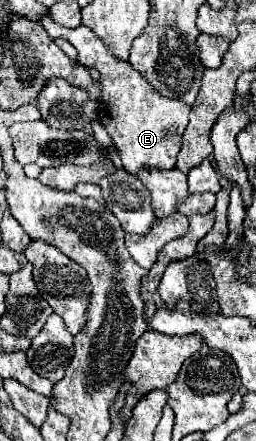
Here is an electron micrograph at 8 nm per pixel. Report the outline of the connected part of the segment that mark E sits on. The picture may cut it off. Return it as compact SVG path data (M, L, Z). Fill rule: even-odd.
M40 16L38 22L44 26L50 38L66 38L78 50L78 62L82 66L100 72L102 106L98 108L98 118L112 136L122 166L130 174L136 174L144 166L156 166L166 170L174 168L176 156L182 146L182 134L188 124L190 106L182 104L182 100L158 96L158 92L154 92L154 88L150 88L150 84L146 84L146 80L128 62L110 56L110 52L106 52L106 46L102 46L94 32L90 32L90 28L64 28L60 24L54 24L50 16Z

